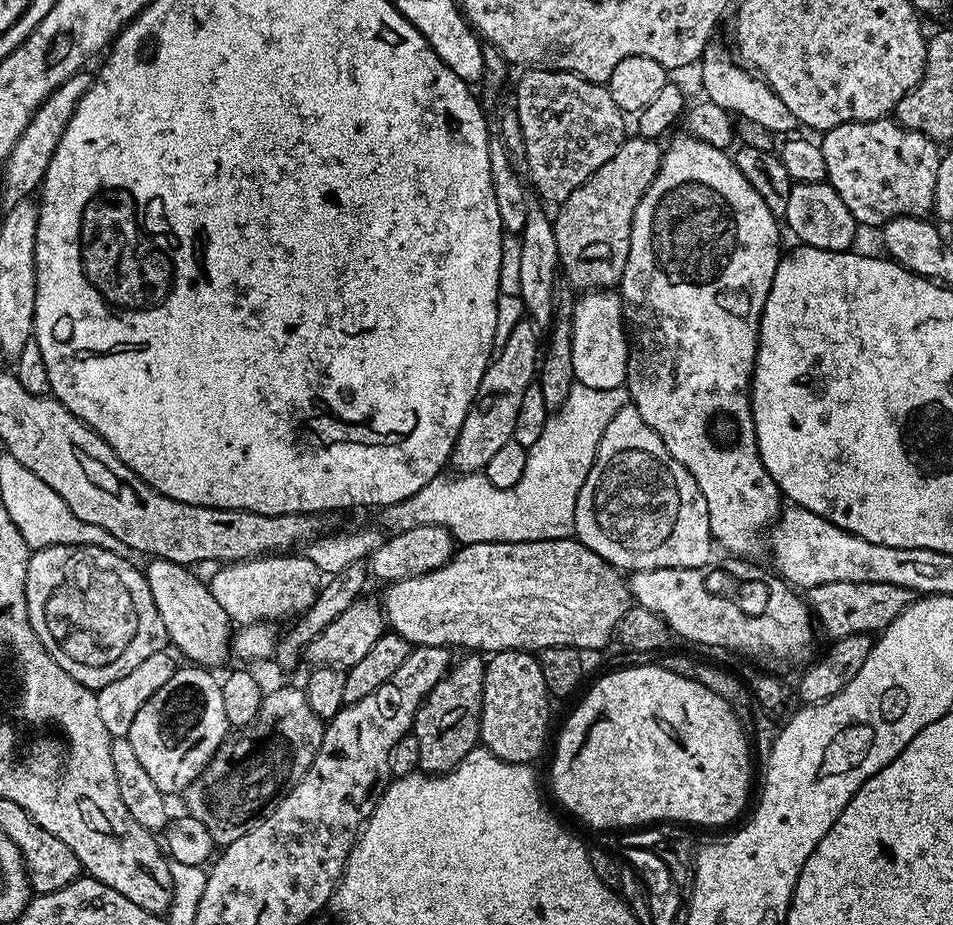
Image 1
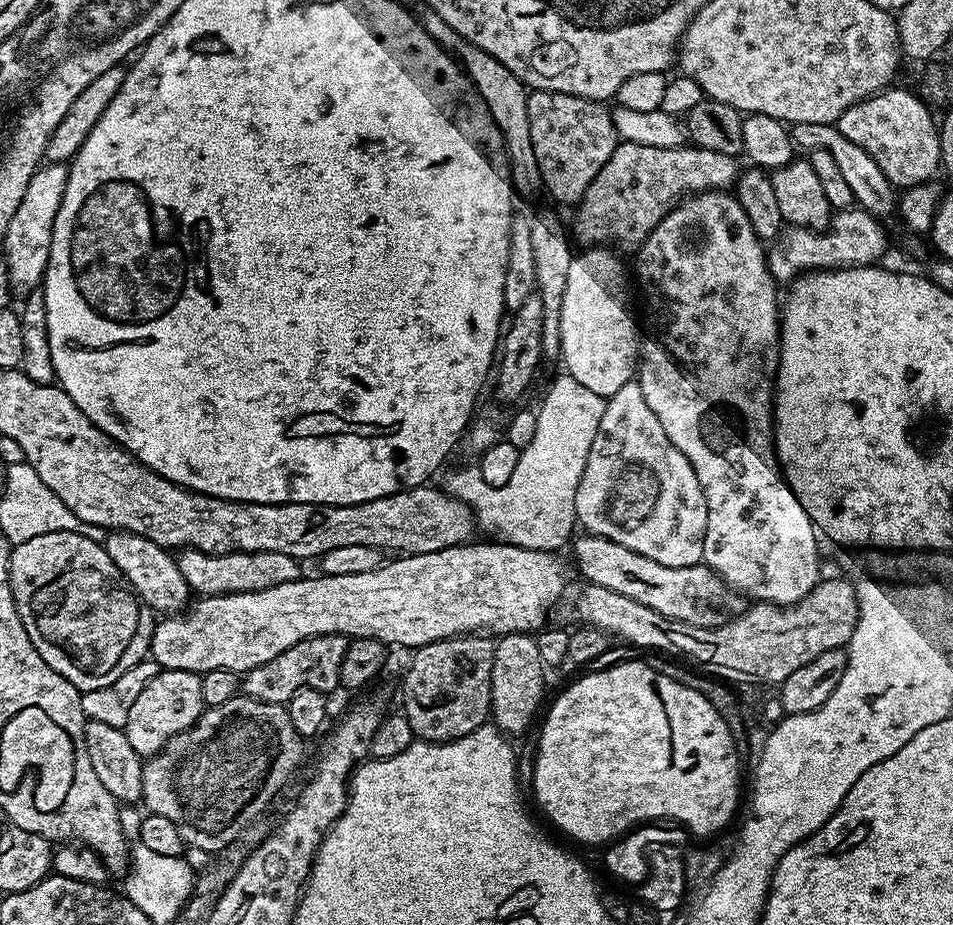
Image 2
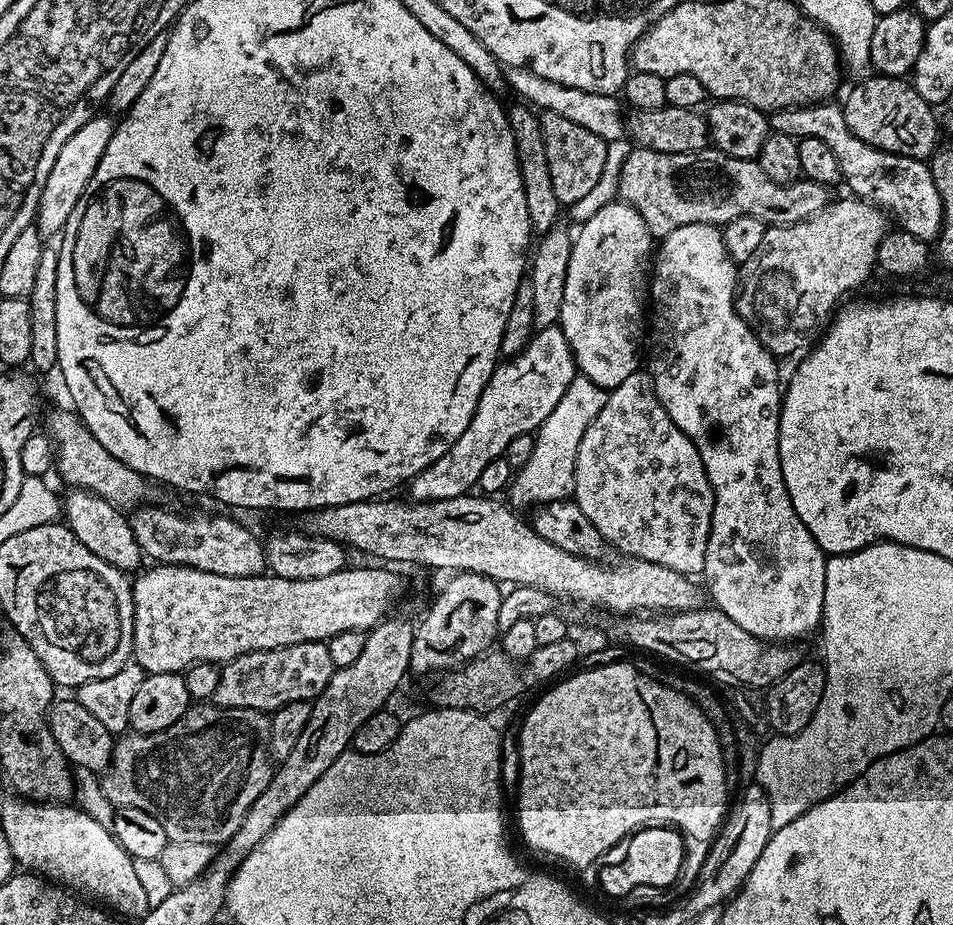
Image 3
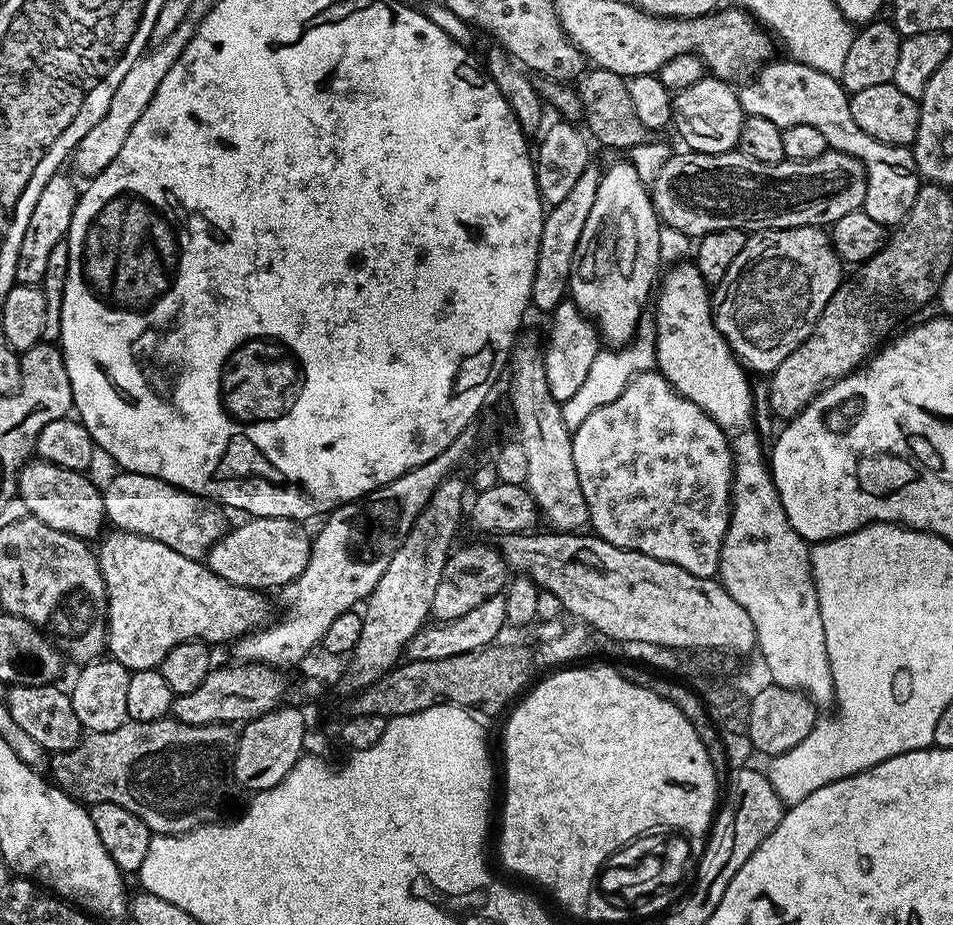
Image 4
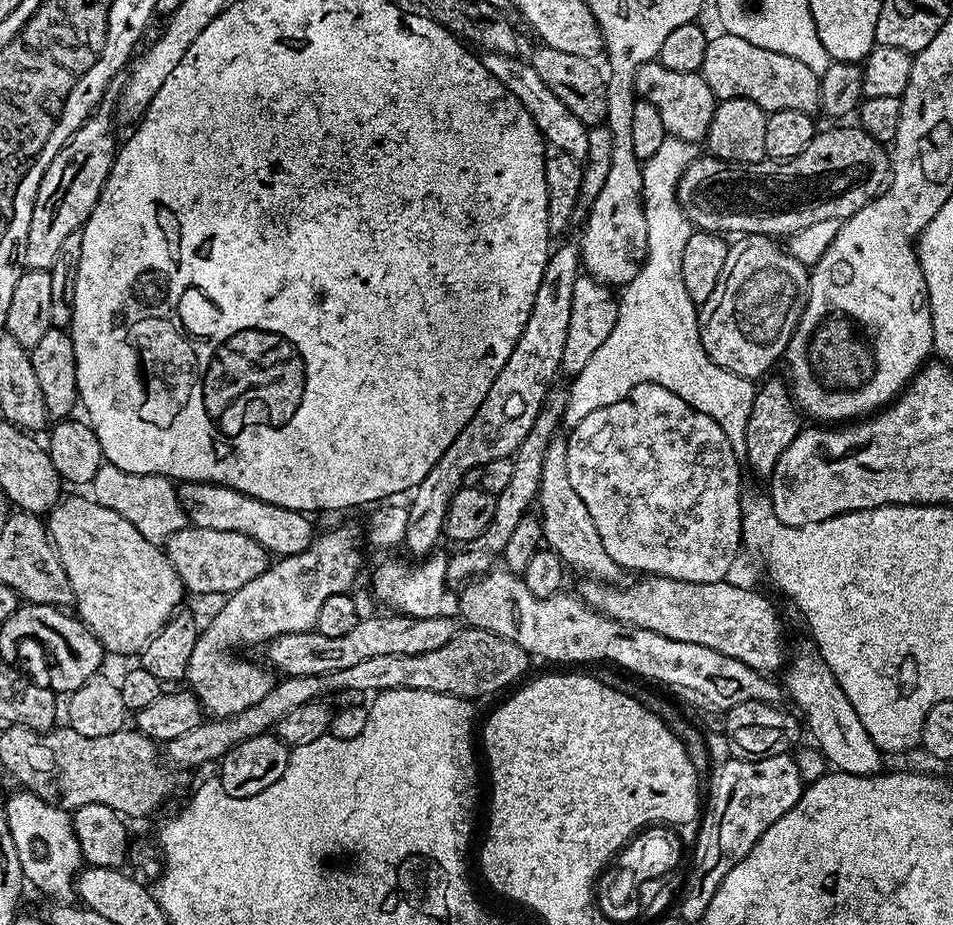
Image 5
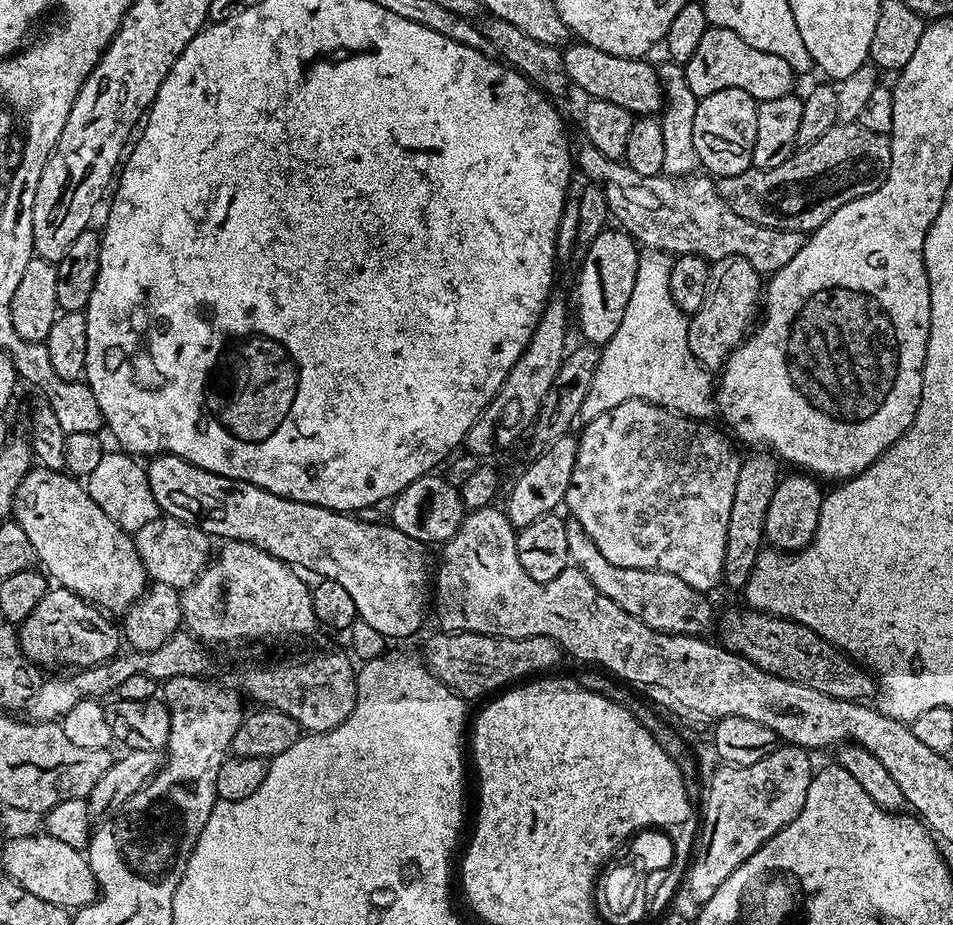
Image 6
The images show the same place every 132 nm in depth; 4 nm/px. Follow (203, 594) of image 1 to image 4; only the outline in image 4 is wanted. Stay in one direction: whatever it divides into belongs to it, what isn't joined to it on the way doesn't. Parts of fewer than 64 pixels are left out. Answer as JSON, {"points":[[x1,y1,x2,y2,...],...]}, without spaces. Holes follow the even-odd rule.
{"points":[[32,458,21,468,20,476,16,479,16,490,27,515,38,518,38,522,46,522,46,526,54,530,62,530,82,541,92,542,105,531,106,517,101,489,98,484,96,488,90,477,83,472,66,470,62,466]]}

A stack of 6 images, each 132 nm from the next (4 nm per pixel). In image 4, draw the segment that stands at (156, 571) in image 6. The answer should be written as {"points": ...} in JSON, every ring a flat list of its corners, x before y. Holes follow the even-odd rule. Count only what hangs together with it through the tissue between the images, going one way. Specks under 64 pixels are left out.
{"points":[[254,516,245,521,214,542,206,557,209,570,234,586,257,590,279,590,294,582,306,570,312,553,312,536,300,529,301,521,273,516]]}

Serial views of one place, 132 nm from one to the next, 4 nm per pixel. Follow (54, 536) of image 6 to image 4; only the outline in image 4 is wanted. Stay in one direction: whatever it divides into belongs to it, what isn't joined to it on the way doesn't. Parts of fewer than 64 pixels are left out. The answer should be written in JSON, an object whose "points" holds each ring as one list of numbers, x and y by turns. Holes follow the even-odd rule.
{"points":[[112,530,99,544,98,563,104,579,108,622,106,648,111,659,117,660,132,672,141,672,147,668,159,669,162,658,166,658,166,654,170,654,170,650,182,642,201,640,209,646,227,645,265,627,273,619,272,608,263,591,234,586,224,578,218,578,218,574,209,570,207,563,186,558,178,554,178,550,170,550,170,546,154,542,154,538]]}

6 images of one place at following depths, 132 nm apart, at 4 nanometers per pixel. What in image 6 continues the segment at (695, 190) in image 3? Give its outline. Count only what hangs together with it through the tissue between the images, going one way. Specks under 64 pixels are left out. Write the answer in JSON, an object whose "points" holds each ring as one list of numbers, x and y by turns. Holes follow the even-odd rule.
{"points":[[857,122,855,124,836,123,822,138,812,144,803,145,792,153,792,157,782,166,773,168,747,168,737,176,722,176,718,180,718,191,738,214,738,218,746,218,758,226,777,228,778,230,794,230,811,234,815,232,834,210,846,206,846,202,854,202,854,198,862,198,874,190,878,190,886,182,890,174,890,158,892,157,892,141,883,132,871,132]]}

